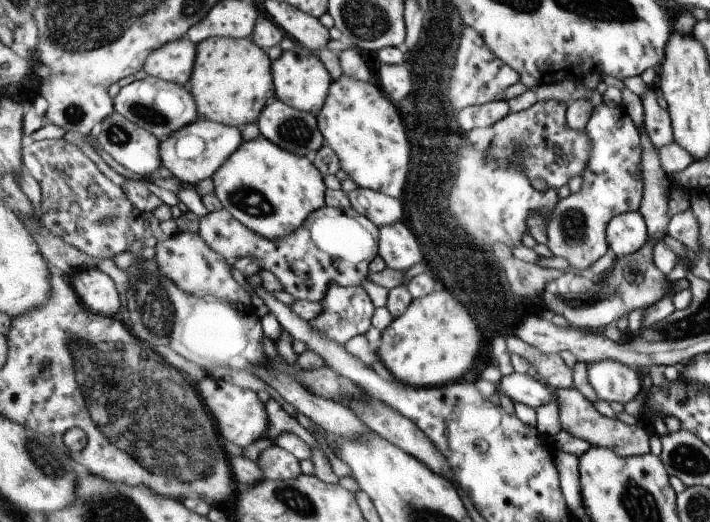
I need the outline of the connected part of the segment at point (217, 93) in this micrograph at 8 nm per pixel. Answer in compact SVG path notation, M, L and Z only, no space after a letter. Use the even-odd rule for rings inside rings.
M213 37L197 45L196 57L196 67L188 86L196 97L200 118L234 127L257 123L265 107L276 96L276 84L272 71L273 60L268 52L251 38Z

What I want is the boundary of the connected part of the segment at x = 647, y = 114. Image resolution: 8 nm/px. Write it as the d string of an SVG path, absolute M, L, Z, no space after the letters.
M652 89L641 99L647 132L657 148L669 146L675 141L673 122L668 109L661 108L657 94Z

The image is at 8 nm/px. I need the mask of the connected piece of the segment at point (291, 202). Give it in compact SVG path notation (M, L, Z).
M263 135L241 144L241 148L234 152L228 162L212 177L215 193L224 204L224 209L243 222L247 228L251 228L253 232L257 232L267 240L277 240L277 238L294 234L297 228L301 228L307 222L312 212L325 207L327 203L328 189L323 180L324 173L317 168L312 157L289 152Z

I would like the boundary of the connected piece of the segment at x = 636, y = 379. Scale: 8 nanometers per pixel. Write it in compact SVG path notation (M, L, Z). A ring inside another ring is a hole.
M616 360L588 364L588 380L596 394L607 403L633 402L643 390L642 372Z

